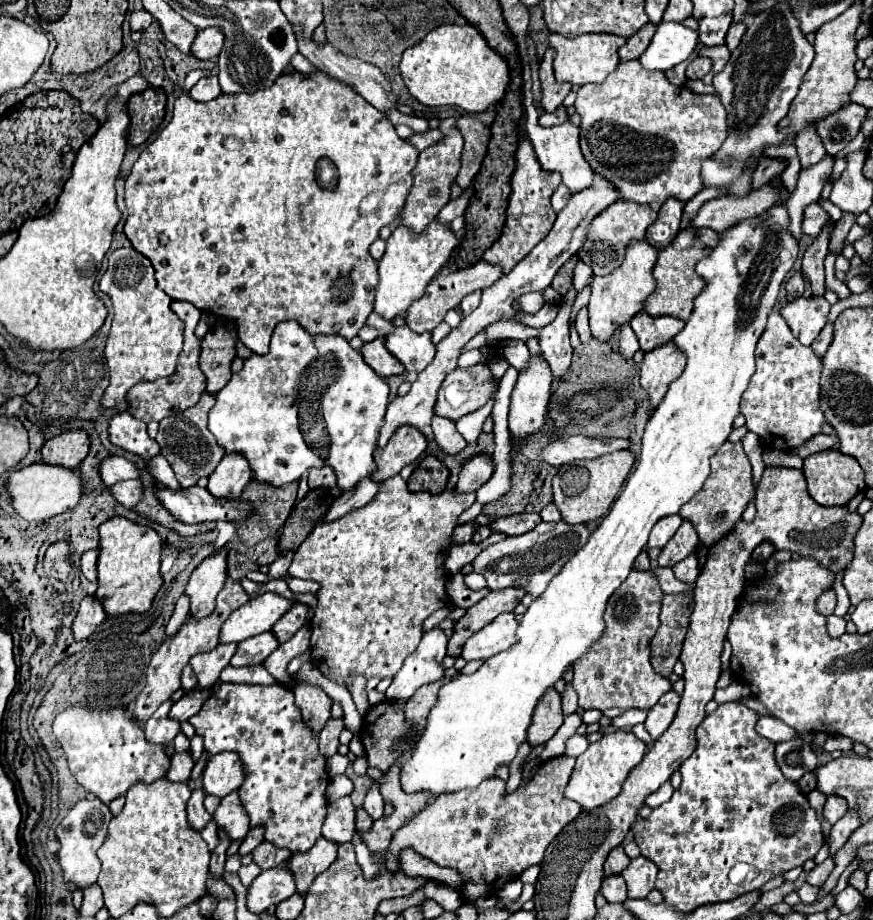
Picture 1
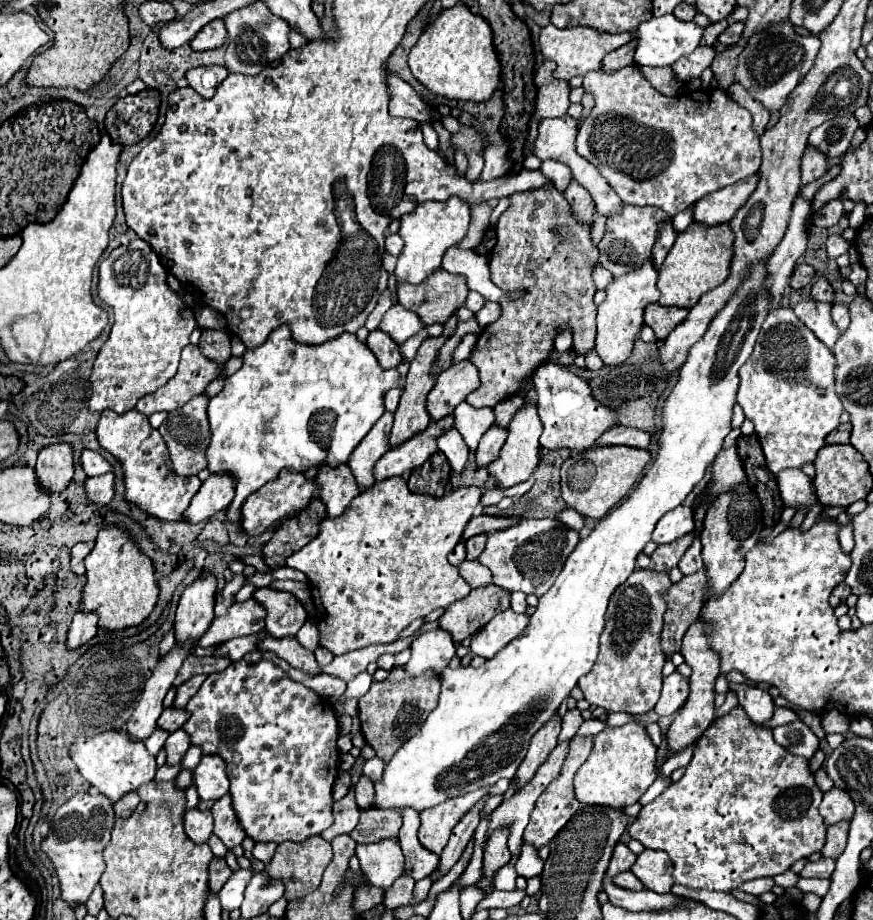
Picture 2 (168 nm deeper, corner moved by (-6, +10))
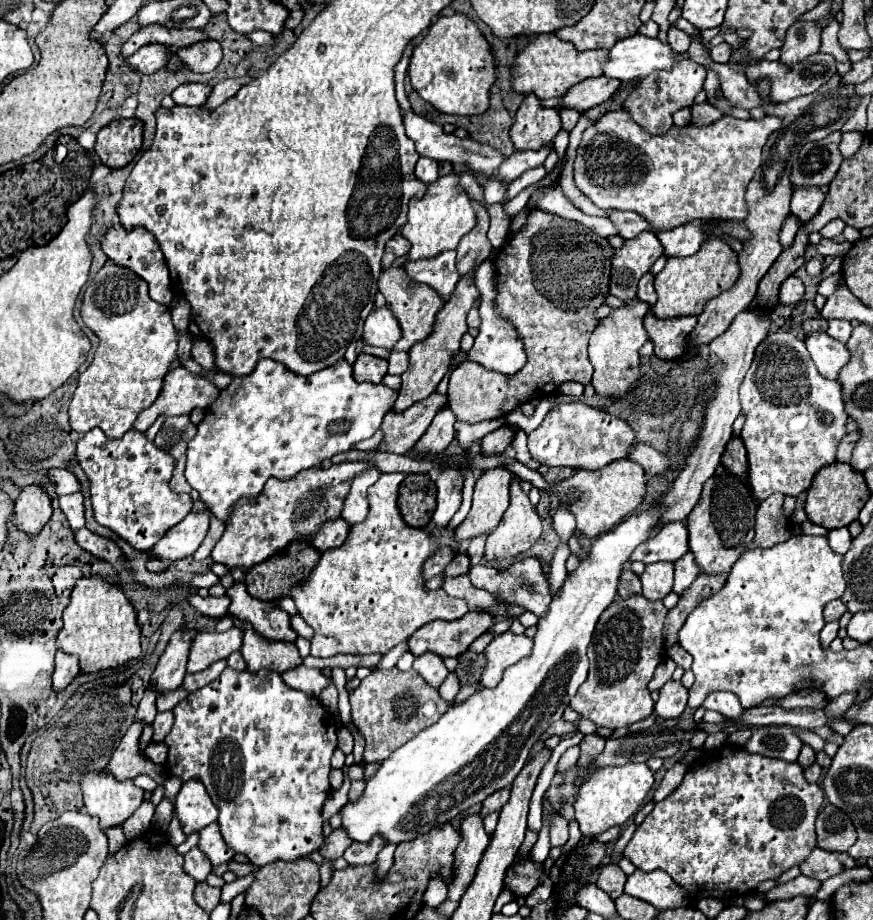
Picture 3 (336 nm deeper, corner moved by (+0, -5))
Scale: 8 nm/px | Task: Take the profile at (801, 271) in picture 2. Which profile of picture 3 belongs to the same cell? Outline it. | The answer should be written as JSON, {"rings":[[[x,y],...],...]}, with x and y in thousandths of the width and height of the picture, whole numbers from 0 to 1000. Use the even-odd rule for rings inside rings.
{"rings":[[[905,300],[893,311],[893,330],[912,330],[921,322],[921,309],[914,300]]]}

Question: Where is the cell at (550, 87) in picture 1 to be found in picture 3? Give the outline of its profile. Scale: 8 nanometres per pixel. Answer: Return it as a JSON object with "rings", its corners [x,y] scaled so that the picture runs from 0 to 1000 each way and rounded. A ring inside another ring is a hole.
{"rings":[[[605,102],[591,124],[584,150],[591,163],[614,163],[635,152],[641,141],[641,120],[623,117],[616,104]]]}

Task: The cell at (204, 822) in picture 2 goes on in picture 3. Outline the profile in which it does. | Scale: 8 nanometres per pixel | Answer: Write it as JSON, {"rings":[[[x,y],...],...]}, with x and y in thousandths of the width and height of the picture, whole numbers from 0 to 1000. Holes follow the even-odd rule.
{"rings":[[[222,920],[218,926],[211,928],[211,946],[227,959],[236,957],[236,952],[243,946],[243,939],[238,939],[238,930],[234,930],[234,926],[229,926],[227,920]]]}

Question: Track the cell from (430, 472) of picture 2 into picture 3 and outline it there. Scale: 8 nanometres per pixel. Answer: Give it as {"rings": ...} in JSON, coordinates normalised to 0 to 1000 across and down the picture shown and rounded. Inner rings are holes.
{"rings":[[[465,515],[458,526],[456,552],[467,572],[490,572],[499,554],[499,528],[490,515]]]}

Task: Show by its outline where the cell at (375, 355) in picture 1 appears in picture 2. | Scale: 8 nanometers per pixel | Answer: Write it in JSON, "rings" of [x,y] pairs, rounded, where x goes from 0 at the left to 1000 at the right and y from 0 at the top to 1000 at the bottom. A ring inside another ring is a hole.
{"rings":[[[435,358],[426,360],[419,368],[419,375],[422,379],[431,386],[433,395],[440,399],[440,401],[449,401],[449,399],[456,399],[460,395],[460,386],[458,386],[458,377],[447,368],[442,366],[442,362],[438,362]]]}

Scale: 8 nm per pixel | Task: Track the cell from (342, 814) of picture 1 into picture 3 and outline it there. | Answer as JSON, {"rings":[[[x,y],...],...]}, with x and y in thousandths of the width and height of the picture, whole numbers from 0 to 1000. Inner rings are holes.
{"rings":[[[387,900],[387,902],[380,902],[380,907],[371,913],[371,917],[367,922],[367,928],[373,935],[385,935],[394,928],[394,924],[401,917],[403,917],[403,913],[399,913],[399,907],[394,904],[394,900]]]}

